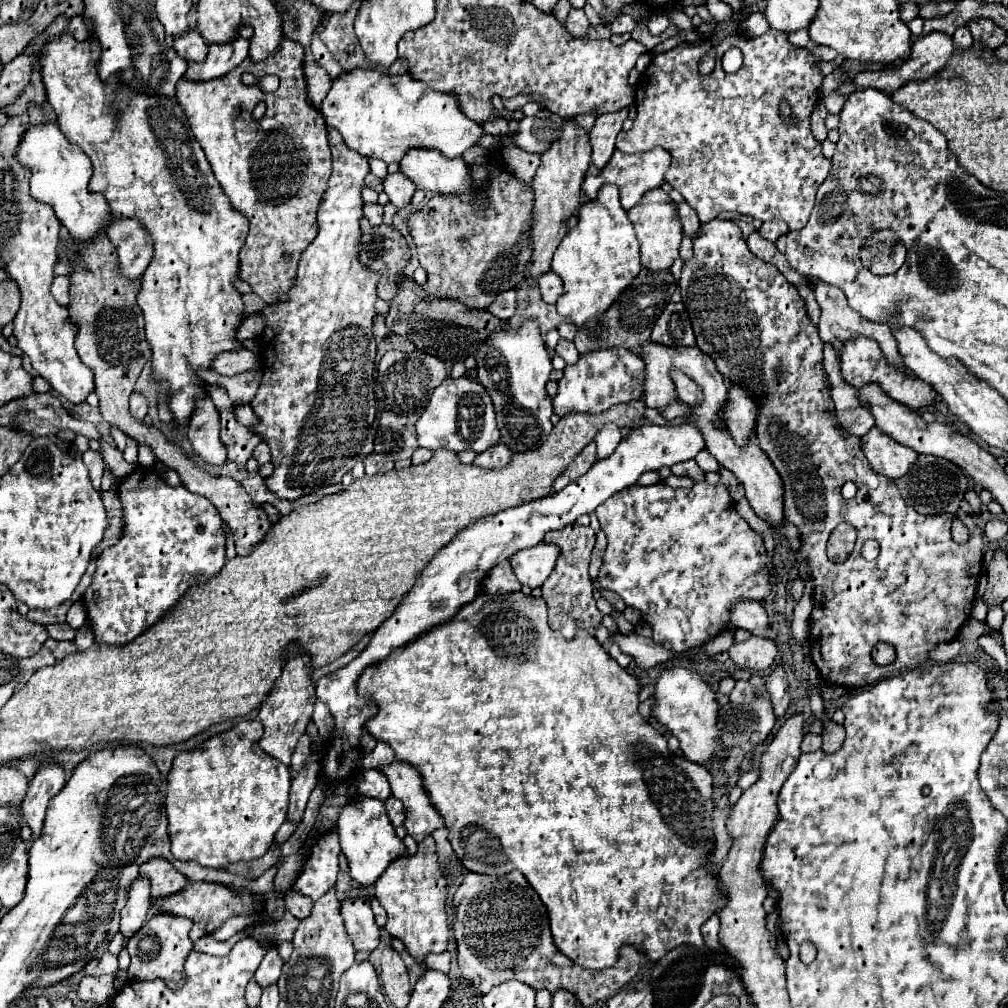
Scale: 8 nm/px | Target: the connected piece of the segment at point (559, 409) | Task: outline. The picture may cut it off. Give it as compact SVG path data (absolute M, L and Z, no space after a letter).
M608 348L580 354L576 364L564 368L564 376L558 380L558 392L554 396L554 412L564 416L568 412L598 414L616 404L638 400L642 396L642 370L644 362L640 356L626 348Z

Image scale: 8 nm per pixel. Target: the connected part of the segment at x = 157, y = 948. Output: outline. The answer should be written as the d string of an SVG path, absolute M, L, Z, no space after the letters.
M154 914L152 920L148 920L126 944L126 950L130 952L130 958L132 958L128 976L132 980L160 978L166 982L166 986L170 990L180 990L186 982L184 962L186 962L188 954L192 952L192 942L188 938L190 928L192 928L192 920L184 920L180 916Z

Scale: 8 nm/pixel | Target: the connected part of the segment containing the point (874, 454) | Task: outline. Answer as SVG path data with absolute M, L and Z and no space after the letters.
M872 428L864 438L860 438L860 448L866 454L870 466L890 480L904 476L910 464L916 462L916 452L908 446L898 444L892 436L882 432L880 428Z

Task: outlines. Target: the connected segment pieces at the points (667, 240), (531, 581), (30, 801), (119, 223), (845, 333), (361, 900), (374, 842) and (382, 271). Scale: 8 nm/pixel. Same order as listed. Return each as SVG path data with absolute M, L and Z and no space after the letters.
M654 188L642 196L642 200L630 208L628 212L630 222L634 224L638 242L640 242L640 256L642 266L652 270L670 270L672 262L678 258L678 248L682 240L682 224L676 212L676 204L662 188Z
M544 542L516 552L510 558L510 564L518 582L530 588L542 586L556 566L558 552L560 548L556 548L554 544L544 544Z
M46 760L44 764L40 764L34 778L30 780L26 798L22 802L22 816L32 828L32 840L40 836L48 802L64 788L64 784L66 784L64 768L54 760Z
M134 218L116 220L116 224L110 224L108 228L108 238L118 250L122 272L128 278L142 276L154 254L148 230Z
M818 282L818 284L814 286L814 294L816 294L816 300L818 300L820 308L822 308L822 340L824 340L824 342L832 342L834 338L840 338L840 340L844 342L844 340L850 340L850 338L856 338L856 336L868 336L868 338L874 338L874 340L880 344L886 360L888 360L892 366L898 366L898 368L902 366L902 360L900 360L900 354L898 354L898 348L896 348L896 340L894 340L894 336L890 334L888 324L864 320L864 316L860 316L858 312L854 312L854 310L848 306L844 292L842 292L840 288L834 288L834 286L826 284L826 282Z
M352 892L346 900L342 900L342 918L356 950L372 952L380 942L380 928L376 926L370 896Z
M358 796L356 802L346 804L340 810L338 818L338 834L340 834L340 846L342 852L348 858L350 866L350 876L358 884L372 886L380 874L398 858L406 856L406 846L404 842L396 836L392 822L388 820L386 808L380 800L372 800L368 796Z
M362 224L360 254L358 260L362 266L380 274L378 278L378 296L386 302L396 296L396 276L404 272L410 262L410 248L404 236L388 224L372 226Z

